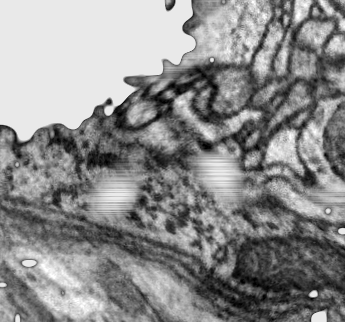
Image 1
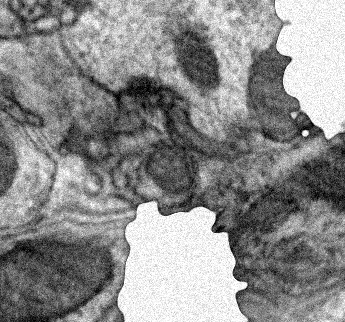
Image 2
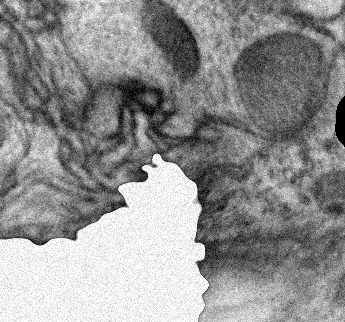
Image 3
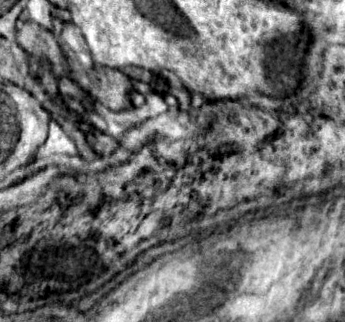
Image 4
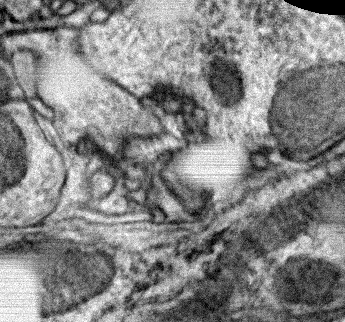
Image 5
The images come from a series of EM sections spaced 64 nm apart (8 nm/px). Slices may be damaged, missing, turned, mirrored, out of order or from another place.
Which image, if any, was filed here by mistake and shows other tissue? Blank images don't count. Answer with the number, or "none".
none

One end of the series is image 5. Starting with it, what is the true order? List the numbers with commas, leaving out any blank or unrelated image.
5, 2, 3, 1, 4

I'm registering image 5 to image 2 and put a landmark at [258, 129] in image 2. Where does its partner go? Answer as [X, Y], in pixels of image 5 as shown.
[276, 147]

